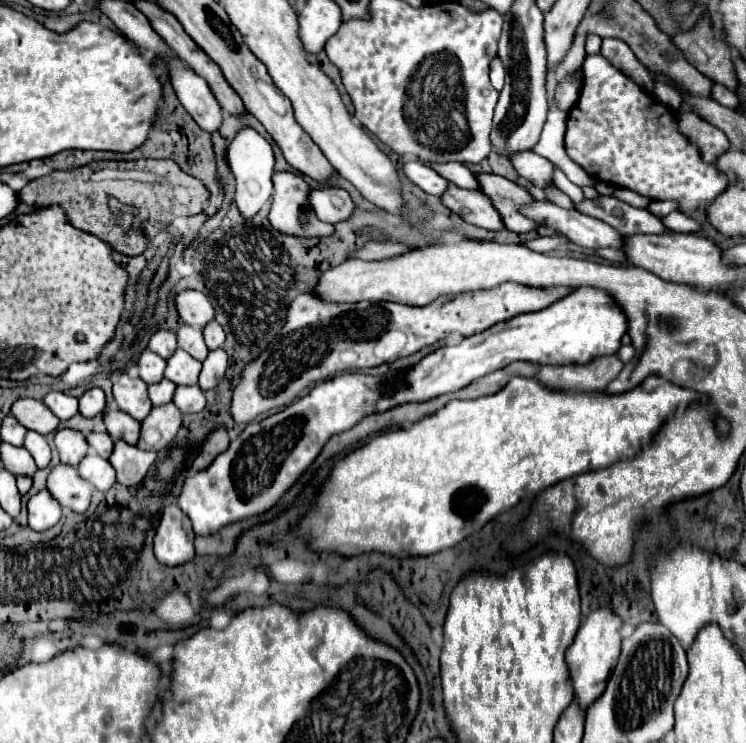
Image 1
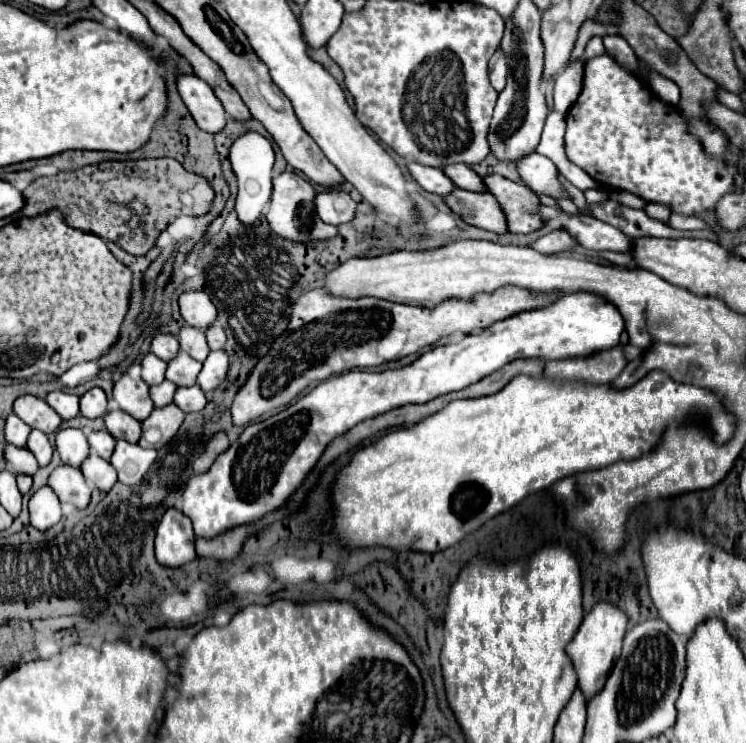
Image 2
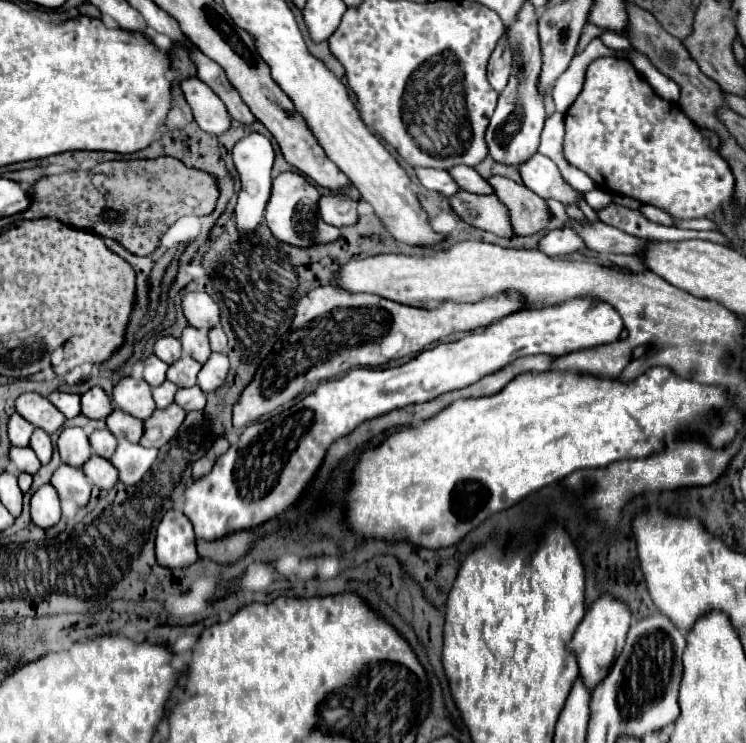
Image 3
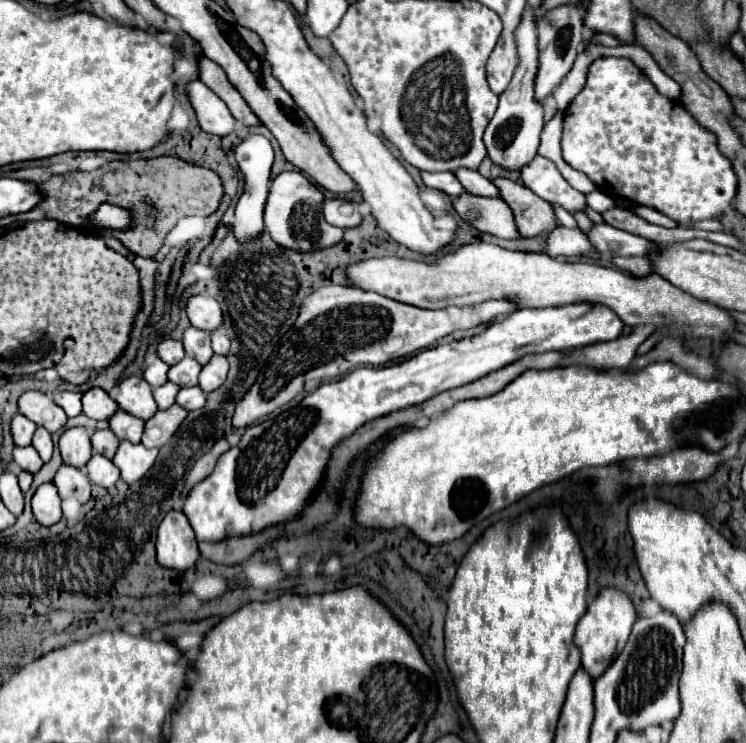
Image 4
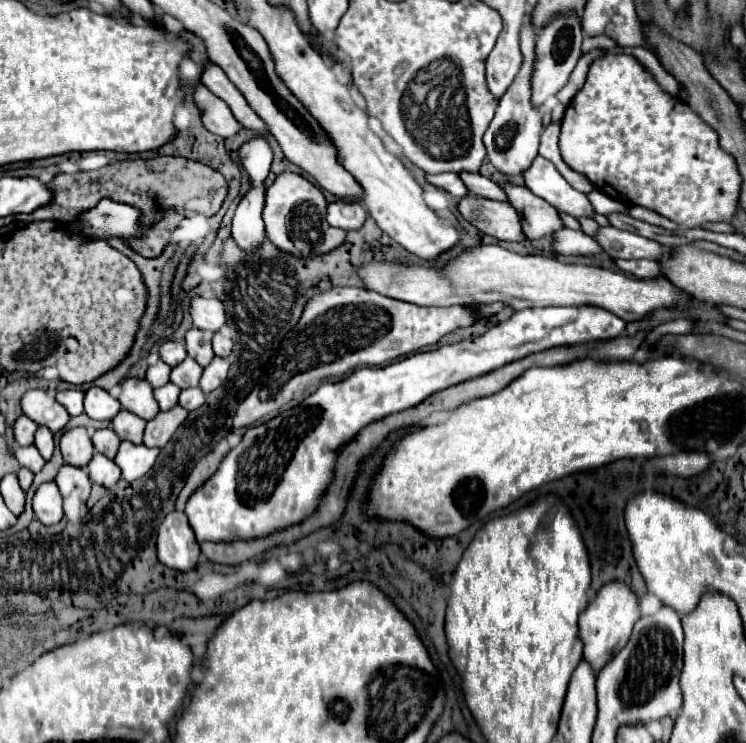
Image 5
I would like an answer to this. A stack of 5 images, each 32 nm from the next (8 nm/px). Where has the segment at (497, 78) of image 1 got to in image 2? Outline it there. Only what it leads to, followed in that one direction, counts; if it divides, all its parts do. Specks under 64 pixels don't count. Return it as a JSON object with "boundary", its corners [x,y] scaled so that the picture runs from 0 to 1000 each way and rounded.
{"boundary":[[[670,65],[662,70],[662,75],[657,78],[657,113],[662,116],[662,121],[673,121],[678,113],[678,102],[681,102],[681,75],[676,75],[676,70],[670,70]]]}

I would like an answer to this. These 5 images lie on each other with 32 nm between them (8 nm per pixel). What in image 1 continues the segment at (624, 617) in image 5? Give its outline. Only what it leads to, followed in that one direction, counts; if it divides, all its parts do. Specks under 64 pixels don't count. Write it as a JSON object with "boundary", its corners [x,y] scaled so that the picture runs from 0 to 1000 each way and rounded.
{"boundary":[[[802,818],[786,829],[783,840],[775,845],[772,861],[761,872],[761,896],[769,915],[769,934],[775,937],[780,953],[788,953],[812,926],[815,910],[831,883],[834,843],[836,837],[826,824],[820,824],[818,818]]]}

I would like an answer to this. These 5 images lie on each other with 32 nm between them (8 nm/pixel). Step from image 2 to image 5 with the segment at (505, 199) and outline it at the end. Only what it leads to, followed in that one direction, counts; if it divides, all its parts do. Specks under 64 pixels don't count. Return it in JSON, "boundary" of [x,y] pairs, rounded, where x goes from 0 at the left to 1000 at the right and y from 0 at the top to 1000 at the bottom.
{"boundary":[[[676,248],[676,256],[681,261],[684,275],[694,283],[700,296],[700,310],[705,320],[724,323],[729,318],[743,318],[748,310],[756,307],[756,299],[743,277],[737,277],[732,269],[724,269],[708,253],[684,250]]]}

